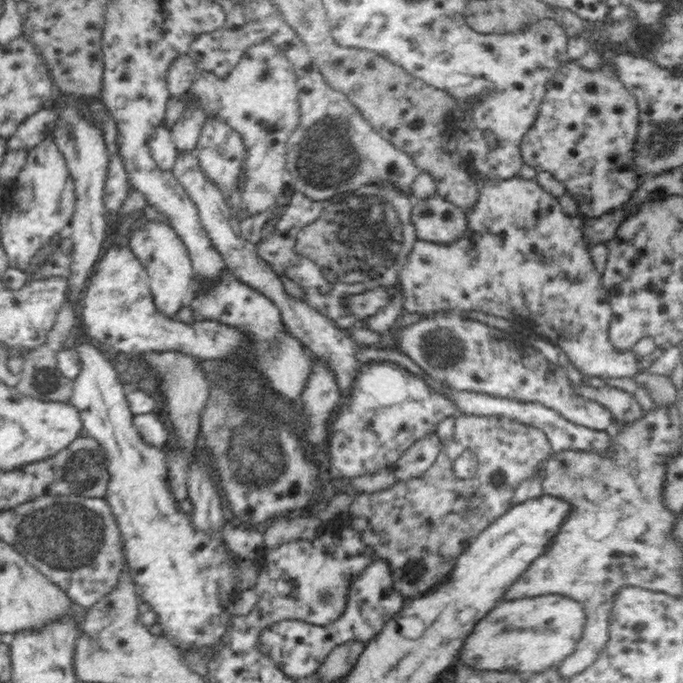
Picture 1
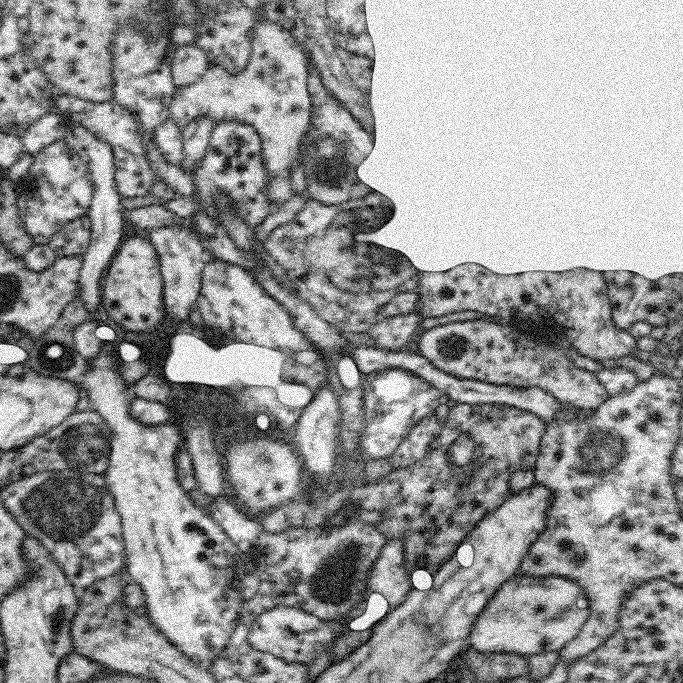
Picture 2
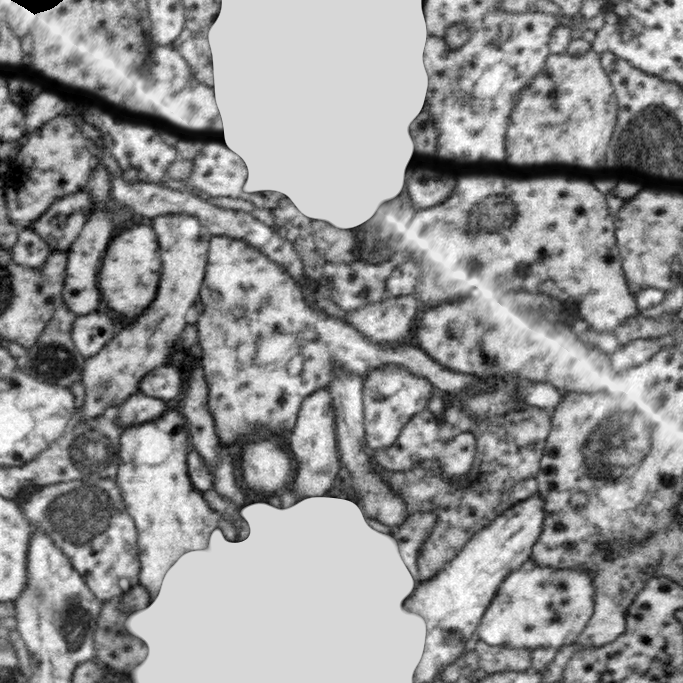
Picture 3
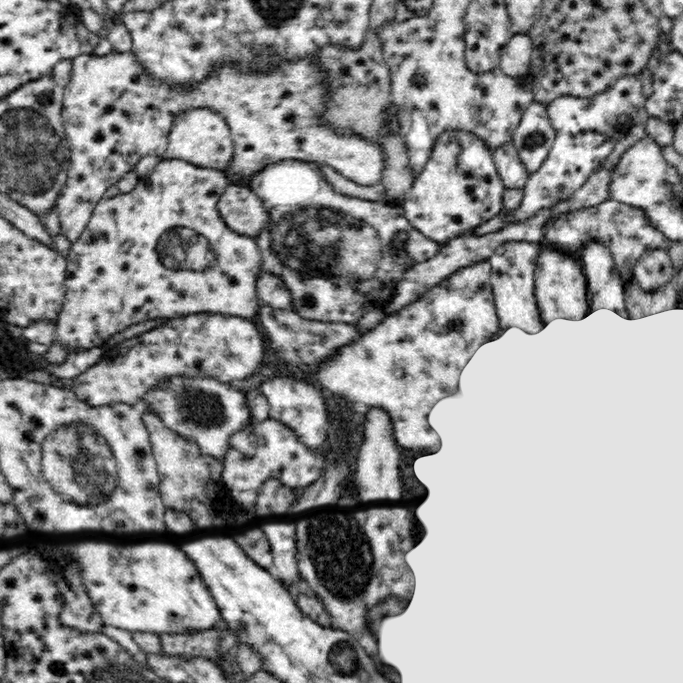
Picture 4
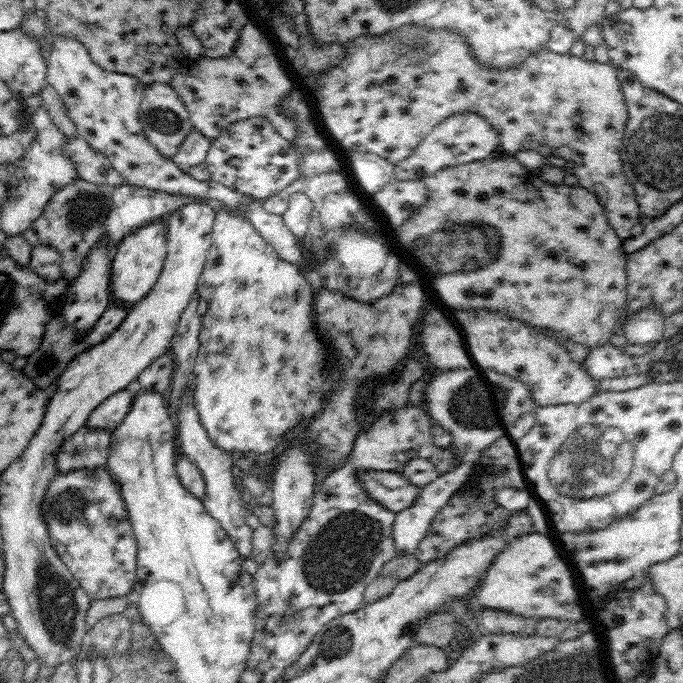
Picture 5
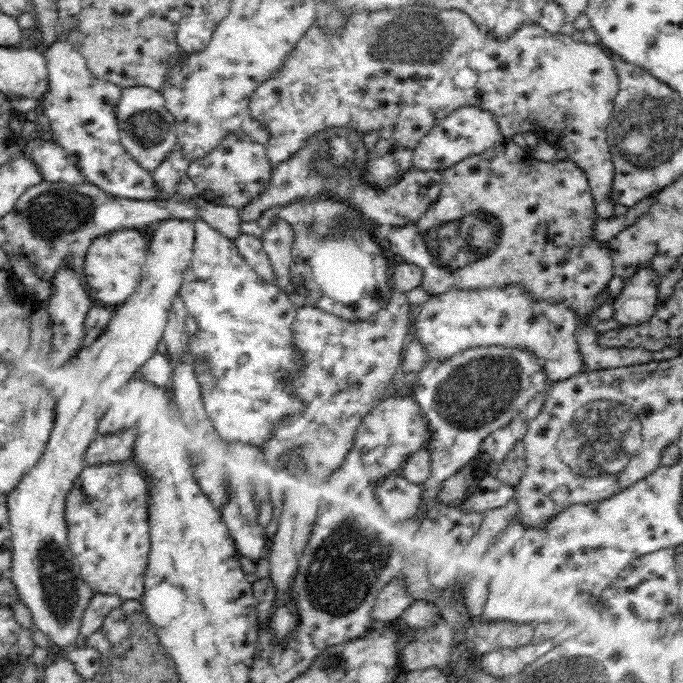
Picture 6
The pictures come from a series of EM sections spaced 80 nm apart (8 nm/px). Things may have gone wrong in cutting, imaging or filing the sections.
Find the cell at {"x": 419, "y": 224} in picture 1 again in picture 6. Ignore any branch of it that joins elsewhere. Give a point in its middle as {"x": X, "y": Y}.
{"x": 332, "y": 166}

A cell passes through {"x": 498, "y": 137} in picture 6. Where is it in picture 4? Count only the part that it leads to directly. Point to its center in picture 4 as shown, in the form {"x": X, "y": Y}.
{"x": 199, "y": 135}

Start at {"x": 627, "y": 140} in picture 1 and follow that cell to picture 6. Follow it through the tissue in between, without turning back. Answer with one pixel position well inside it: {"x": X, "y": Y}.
{"x": 390, "y": 73}

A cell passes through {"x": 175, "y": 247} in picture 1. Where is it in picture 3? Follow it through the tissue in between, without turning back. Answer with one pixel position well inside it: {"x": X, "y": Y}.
{"x": 111, "y": 378}

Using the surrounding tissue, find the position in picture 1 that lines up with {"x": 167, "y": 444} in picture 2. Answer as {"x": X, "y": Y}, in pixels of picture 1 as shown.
{"x": 167, "y": 452}

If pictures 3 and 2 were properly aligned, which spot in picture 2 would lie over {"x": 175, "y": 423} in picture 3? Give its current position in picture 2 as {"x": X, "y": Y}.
{"x": 171, "y": 424}

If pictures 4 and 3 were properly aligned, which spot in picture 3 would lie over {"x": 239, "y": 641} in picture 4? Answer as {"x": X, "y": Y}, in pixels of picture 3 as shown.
{"x": 455, "y": 647}

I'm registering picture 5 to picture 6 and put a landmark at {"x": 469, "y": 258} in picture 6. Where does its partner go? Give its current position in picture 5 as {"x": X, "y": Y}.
{"x": 452, "y": 266}

